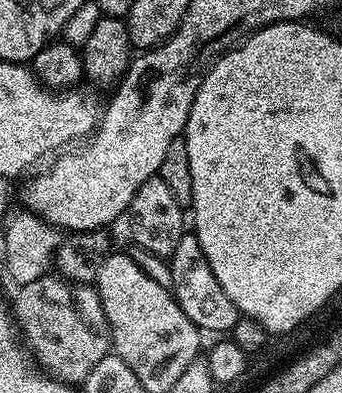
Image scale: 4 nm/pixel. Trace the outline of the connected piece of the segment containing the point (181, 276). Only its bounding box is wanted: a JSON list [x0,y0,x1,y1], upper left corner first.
[168,233,239,336]

